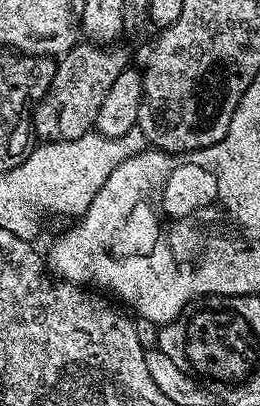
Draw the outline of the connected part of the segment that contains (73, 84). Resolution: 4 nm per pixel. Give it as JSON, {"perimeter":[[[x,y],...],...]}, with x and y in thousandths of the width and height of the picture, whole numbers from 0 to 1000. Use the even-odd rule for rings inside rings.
{"perimeter":[[[304,101],[277,126],[235,138],[212,158],[196,217],[135,256],[127,323],[154,345],[215,352],[354,330],[373,278],[388,278],[388,249],[404,249],[404,229],[419,229],[435,200],[450,200],[450,190],[465,190],[465,180],[496,165],[488,126],[458,113]]]}

